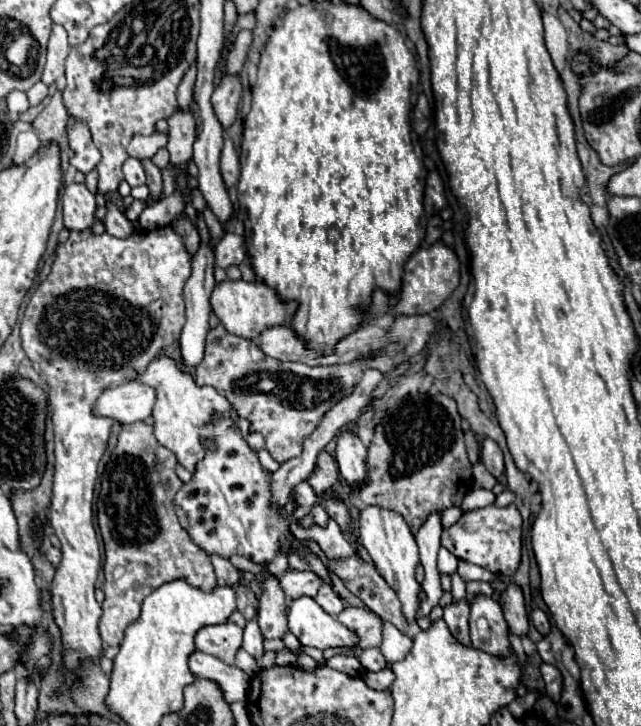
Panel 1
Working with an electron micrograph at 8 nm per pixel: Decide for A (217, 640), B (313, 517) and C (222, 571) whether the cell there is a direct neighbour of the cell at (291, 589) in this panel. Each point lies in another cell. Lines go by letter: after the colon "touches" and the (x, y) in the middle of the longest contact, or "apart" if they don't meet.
A: apart
B: apart
C: apart

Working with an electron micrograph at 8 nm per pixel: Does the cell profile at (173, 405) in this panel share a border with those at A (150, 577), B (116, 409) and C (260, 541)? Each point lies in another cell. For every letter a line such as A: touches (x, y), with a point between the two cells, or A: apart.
A: touches (162, 444)
B: touches (154, 390)
C: touches (214, 439)

